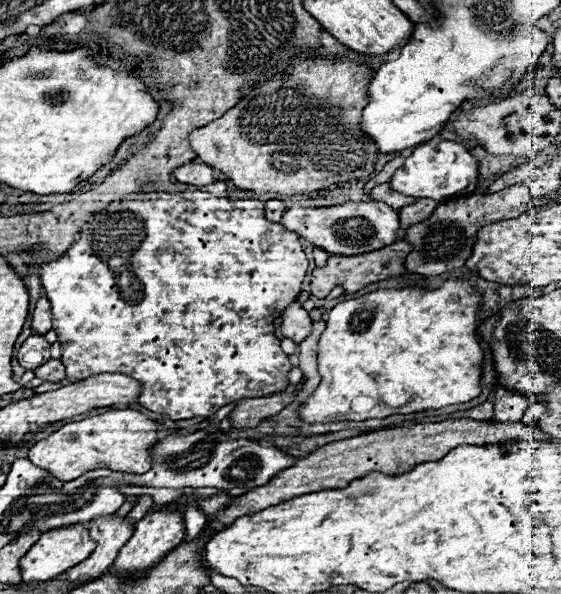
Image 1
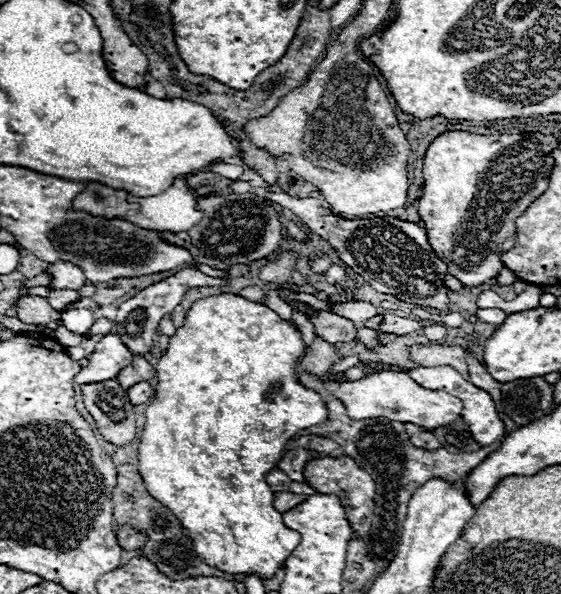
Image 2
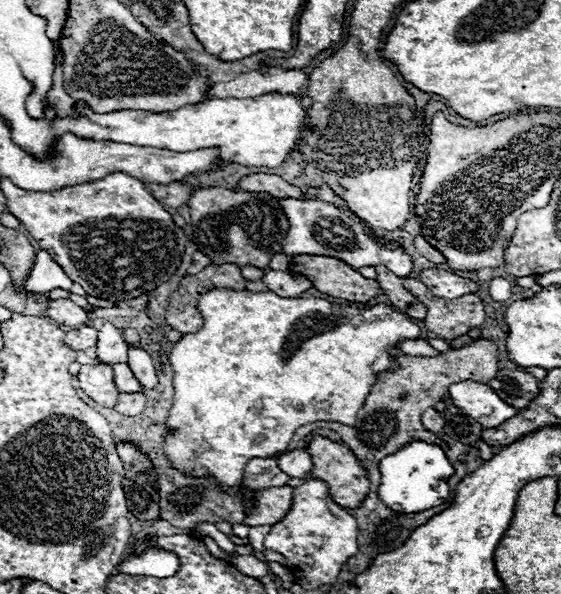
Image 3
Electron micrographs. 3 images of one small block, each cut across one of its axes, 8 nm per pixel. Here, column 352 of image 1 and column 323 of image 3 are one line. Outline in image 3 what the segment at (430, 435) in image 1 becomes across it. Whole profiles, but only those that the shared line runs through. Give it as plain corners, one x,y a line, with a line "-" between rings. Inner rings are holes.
314,436
306,448
306,452
312,458
312,470
310,476
324,480
330,488
330,496
336,504
344,506
344,508
356,508
364,502
364,498
368,496
370,490
370,480
368,480
368,472
362,468
362,464
356,460
356,456
352,454
350,448
346,448
344,444
332,442
328,438
322,436

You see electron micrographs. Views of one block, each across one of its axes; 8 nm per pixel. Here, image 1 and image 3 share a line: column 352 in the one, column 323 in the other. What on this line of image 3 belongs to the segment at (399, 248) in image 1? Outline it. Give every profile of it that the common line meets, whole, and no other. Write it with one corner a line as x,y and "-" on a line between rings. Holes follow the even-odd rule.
300,254
290,260
290,272
302,274
314,282
314,288
334,298
362,302
384,294
376,280
364,278
346,262
330,256

